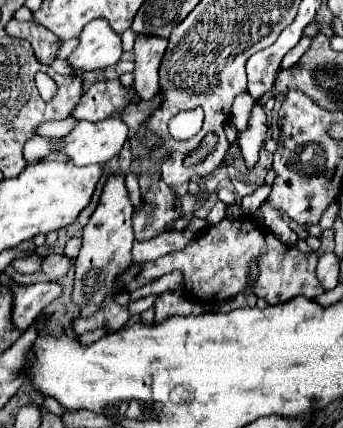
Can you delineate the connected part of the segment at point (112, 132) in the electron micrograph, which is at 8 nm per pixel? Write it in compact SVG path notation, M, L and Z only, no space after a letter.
M110 116L100 122L78 122L64 138L62 152L74 164L104 164L114 158L128 138L128 126L122 118Z

